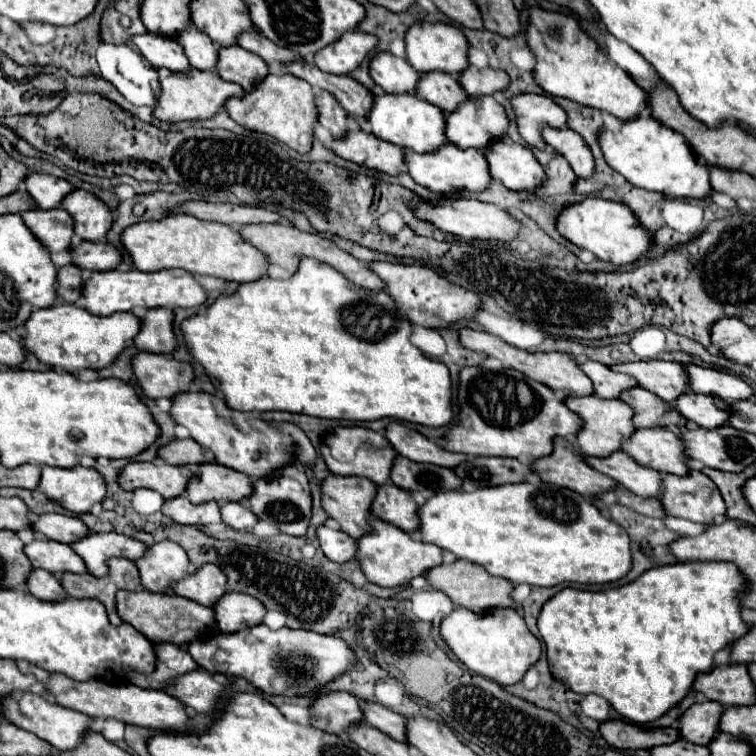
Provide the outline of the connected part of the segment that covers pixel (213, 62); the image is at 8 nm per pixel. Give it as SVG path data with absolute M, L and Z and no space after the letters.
M191 27L189 31L183 31L181 35L177 35L177 41L187 51L187 59L195 69L215 71L219 61L219 51L211 43L211 39L203 35L203 31L195 31L195 27Z

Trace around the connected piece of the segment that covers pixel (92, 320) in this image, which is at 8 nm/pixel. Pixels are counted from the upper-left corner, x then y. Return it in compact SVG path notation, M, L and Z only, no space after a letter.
M59 303L53 307L37 309L29 315L23 325L27 333L21 345L33 353L41 363L63 369L67 373L75 369L103 369L115 361L123 347L131 345L133 337L139 333L139 319L133 313L113 313L109 317L97 317L81 307Z

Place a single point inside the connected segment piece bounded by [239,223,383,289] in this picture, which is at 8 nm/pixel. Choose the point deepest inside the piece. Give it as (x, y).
(283, 245)

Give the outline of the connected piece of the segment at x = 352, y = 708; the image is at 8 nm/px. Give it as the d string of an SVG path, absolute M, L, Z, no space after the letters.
M337 691L337 693L327 693L319 697L313 707L311 707L315 721L313 725L317 729L323 729L327 733L347 733L351 725L355 723L365 723L359 699L351 693Z

